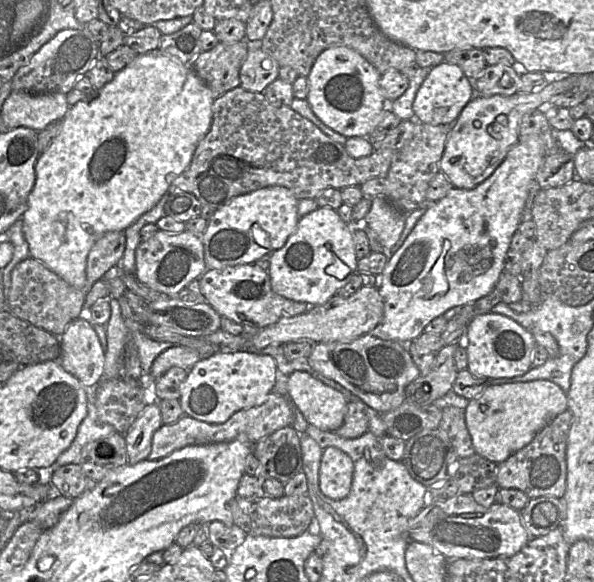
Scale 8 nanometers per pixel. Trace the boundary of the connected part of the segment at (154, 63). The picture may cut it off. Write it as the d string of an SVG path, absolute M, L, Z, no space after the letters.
M158 49L150 51L145 54L138 55L131 63L129 63L125 68L120 70L119 72L115 73L115 76L113 80L106 85L104 85L101 89L97 89L93 91L92 94L89 94L89 97L83 101L79 101L73 106L70 106L70 109L68 110L65 117L62 119L62 125L61 129L56 135L56 137L53 139L50 146L42 152L35 163L35 183L31 190L31 192L28 195L27 198L27 208L24 211L21 219L23 221L22 225L22 232L25 240L28 243L29 246L29 252L30 257L34 260L37 260L44 264L49 270L54 272L56 275L58 275L61 279L63 279L65 282L67 282L69 285L77 288L77 289L83 289L86 284L86 261L88 253L93 246L93 244L96 242L97 239L99 239L101 236L108 232L112 231L124 231L126 228L128 228L132 223L134 223L140 216L150 211L161 199L161 197L168 193L168 187L172 183L172 181L179 176L182 172L184 172L187 167L189 166L193 154L195 152L195 149L199 142L205 137L207 132L210 129L211 121L212 121L212 103L214 101L214 98L212 96L211 91L209 88L195 75L195 73L190 68L189 64L182 63L178 58L164 55L161 53Z

